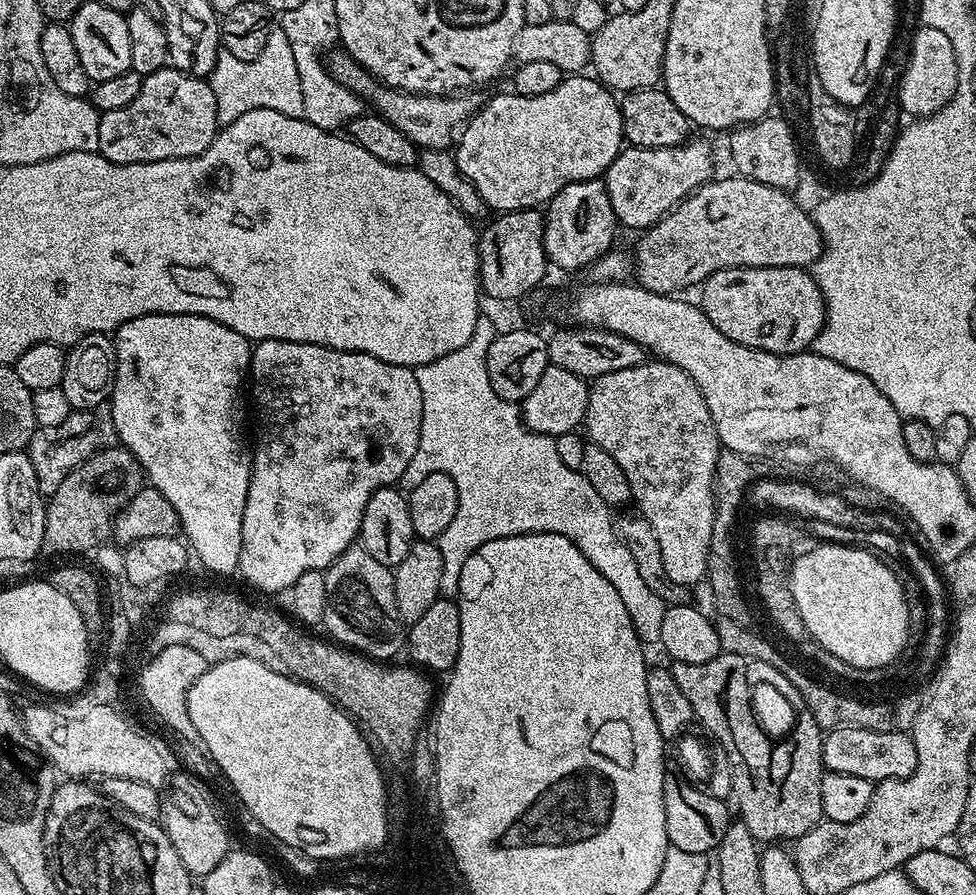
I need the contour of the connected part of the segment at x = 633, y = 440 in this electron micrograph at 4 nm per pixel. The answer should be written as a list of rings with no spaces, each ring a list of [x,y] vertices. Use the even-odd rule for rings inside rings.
[[[652,358],[638,366],[630,366],[624,370],[614,370],[610,374],[591,381],[588,389],[588,409],[584,415],[583,427],[588,428],[588,432],[586,431],[587,439],[591,443],[597,444],[602,450],[606,450],[606,454],[610,454],[614,458],[614,462],[618,462],[618,466],[622,466],[622,474],[626,474],[626,482],[632,491],[632,500],[634,504],[640,507],[637,508],[639,515],[648,519],[654,534],[658,538],[658,546],[662,550],[662,562],[666,566],[666,574],[676,584],[693,586],[692,584],[698,583],[699,580],[701,583],[708,575],[708,551],[711,548],[711,534],[714,530],[716,510],[716,497],[714,495],[716,463],[722,449],[718,434],[714,430],[712,415],[706,406],[706,398],[702,398],[702,390],[698,390],[698,386],[678,366],[669,364],[659,358]]]

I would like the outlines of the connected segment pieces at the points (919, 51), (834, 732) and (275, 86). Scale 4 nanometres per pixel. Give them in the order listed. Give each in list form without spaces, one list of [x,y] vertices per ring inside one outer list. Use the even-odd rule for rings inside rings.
[[[917,27],[912,36],[912,49],[908,52],[908,65],[904,68],[904,77],[900,80],[898,99],[900,107],[909,117],[919,118],[930,116],[946,107],[952,100],[958,86],[958,62],[954,54],[954,46],[942,30]]]
[[[834,728],[824,738],[824,767],[873,782],[905,780],[918,766],[918,750],[911,735],[902,732],[871,732],[857,728]]]
[[[279,26],[273,27],[265,49],[256,59],[234,58],[229,51],[221,49],[208,81],[215,92],[219,125],[229,124],[250,110],[262,108],[278,110],[287,117],[304,117],[302,87],[292,47]]]

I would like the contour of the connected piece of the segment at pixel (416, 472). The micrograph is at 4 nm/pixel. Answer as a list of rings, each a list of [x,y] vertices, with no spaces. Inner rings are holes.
[[[481,314],[466,346],[458,346],[458,350],[415,369],[418,386],[424,384],[422,426],[418,450],[414,450],[410,466],[406,466],[408,480],[420,481],[420,476],[426,478],[424,472],[434,474],[432,468],[444,468],[442,474],[450,477],[458,490],[458,510],[454,514],[454,522],[446,526],[438,541],[442,554],[440,596],[452,598],[459,593],[460,575],[462,566],[466,566],[466,558],[470,558],[474,550],[486,542],[526,533],[558,533],[574,541],[584,551],[586,558],[610,582],[610,586],[618,590],[618,598],[622,598],[626,610],[632,615],[633,624],[641,625],[641,620],[659,622],[664,617],[665,602],[650,586],[646,586],[630,550],[626,550],[626,546],[616,535],[610,516],[608,520],[608,505],[602,502],[602,498],[598,498],[597,490],[590,485],[583,472],[563,465],[555,437],[532,432],[524,425],[521,409],[513,401],[503,400],[498,398],[498,394],[494,394],[494,386],[490,386],[490,374],[486,370],[486,357],[497,334],[498,328],[492,325],[488,314]]]

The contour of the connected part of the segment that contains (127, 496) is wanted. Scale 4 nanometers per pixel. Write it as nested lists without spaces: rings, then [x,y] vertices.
[[[108,446],[72,469],[62,486],[47,501],[45,536],[47,547],[56,552],[87,552],[101,546],[121,508],[145,487],[146,477],[135,456],[123,446]]]

